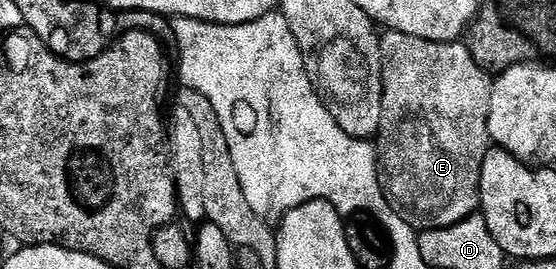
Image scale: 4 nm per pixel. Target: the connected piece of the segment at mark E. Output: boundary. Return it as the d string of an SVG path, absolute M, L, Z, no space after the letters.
M387 32L382 39L382 58L384 59L384 121L390 125L390 134L386 137L386 146L380 149L380 165L384 170L384 188L395 209L401 213L402 218L414 226L415 230L425 231L428 229L447 229L453 225L459 225L461 221L467 221L479 212L482 203L482 168L484 159L490 153L492 142L488 123L494 86L492 77L487 70L478 64L478 60L470 54L469 48L458 41L429 41L428 39L416 39L412 35L403 33Z

